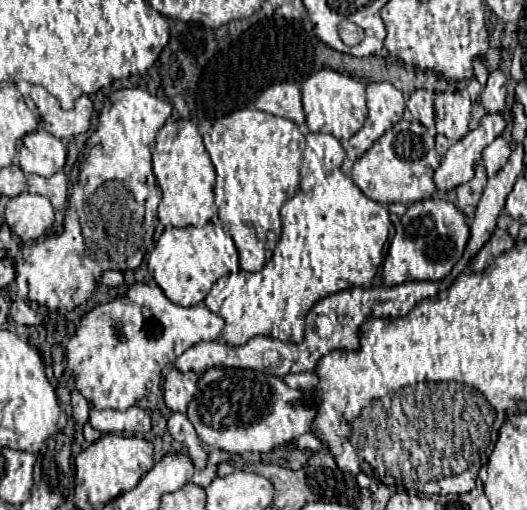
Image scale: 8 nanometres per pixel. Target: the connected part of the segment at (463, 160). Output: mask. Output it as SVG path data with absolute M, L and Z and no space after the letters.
M487 113L479 127L469 131L461 141L449 147L443 155L439 169L435 171L435 185L439 191L449 191L473 177L475 165L481 161L481 151L507 127L505 113Z

